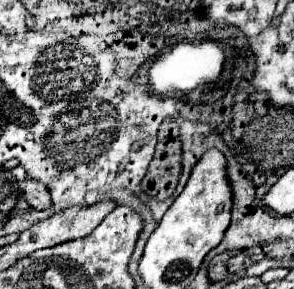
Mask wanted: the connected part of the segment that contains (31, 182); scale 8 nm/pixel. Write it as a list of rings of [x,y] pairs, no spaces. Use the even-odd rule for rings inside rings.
[[[27,175],[25,183],[23,183],[23,189],[21,189],[25,201],[33,207],[33,209],[49,209],[51,207],[51,199],[49,199],[49,191],[47,187],[37,181],[37,179],[31,179]]]

